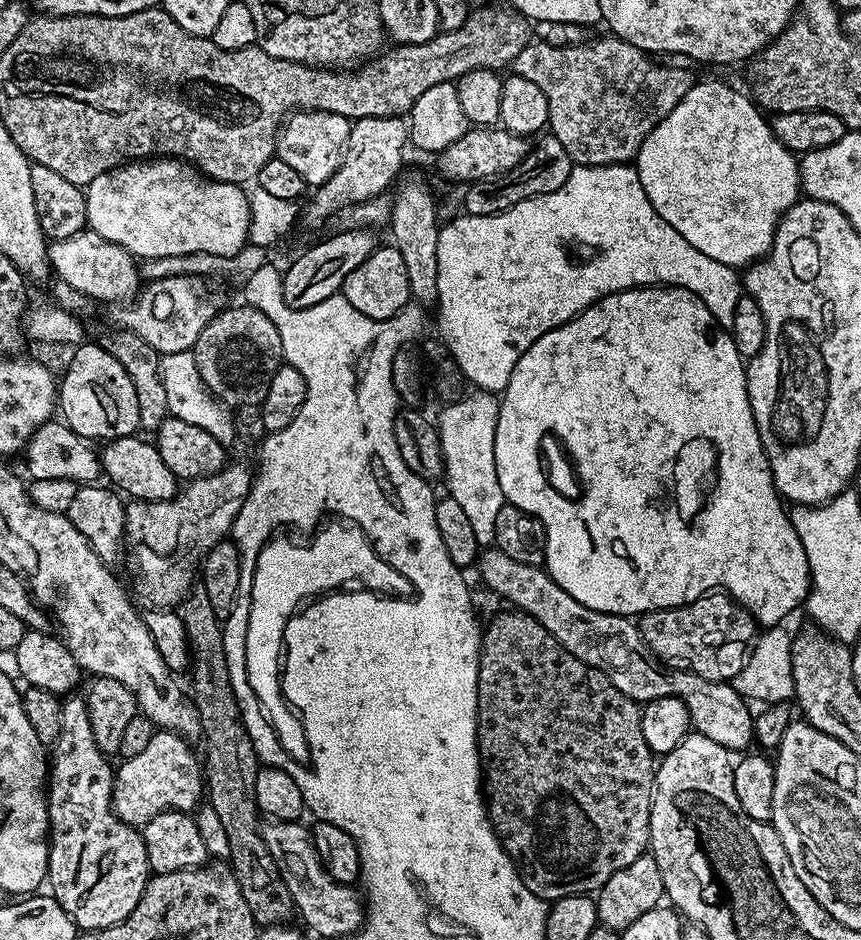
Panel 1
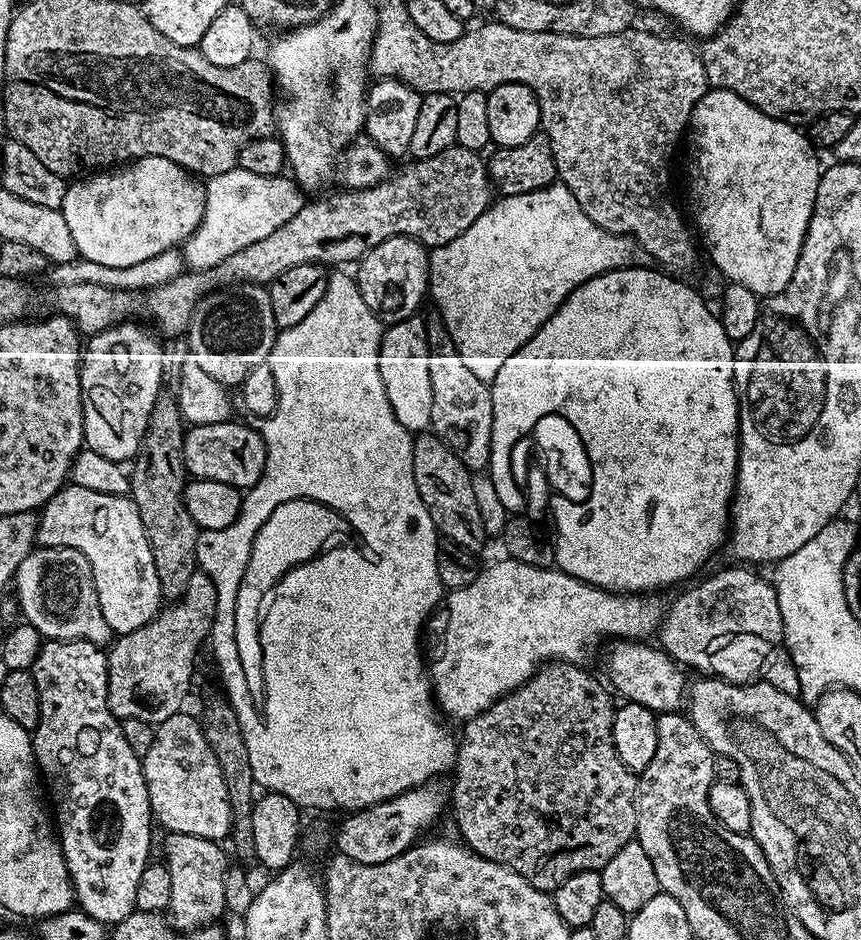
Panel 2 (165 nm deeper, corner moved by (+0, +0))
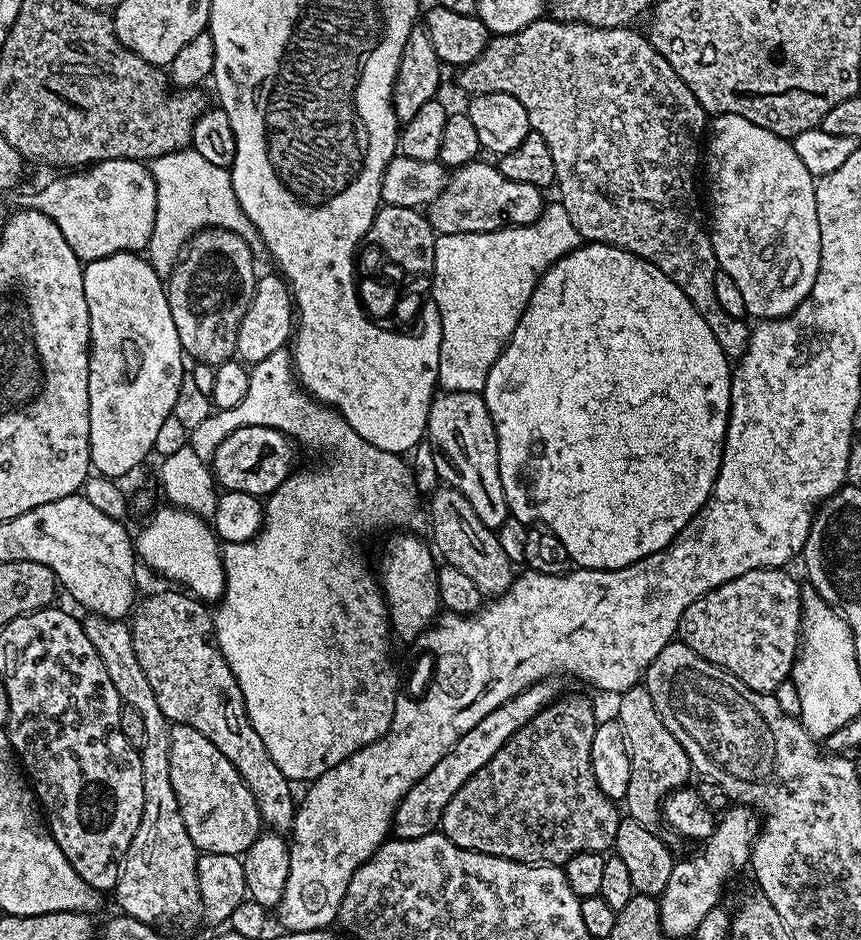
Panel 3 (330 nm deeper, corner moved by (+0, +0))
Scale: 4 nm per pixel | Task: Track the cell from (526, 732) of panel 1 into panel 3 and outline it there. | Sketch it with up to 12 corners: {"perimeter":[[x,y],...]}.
{"perimeter":[[561,695],[450,798],[450,842],[523,864],[607,853],[622,812]]}

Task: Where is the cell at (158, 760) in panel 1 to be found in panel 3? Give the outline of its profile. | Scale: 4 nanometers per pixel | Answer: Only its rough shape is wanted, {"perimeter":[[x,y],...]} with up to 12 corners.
{"perimeter":[[172,724],[170,786],[190,842],[243,857],[254,794],[198,730]]}

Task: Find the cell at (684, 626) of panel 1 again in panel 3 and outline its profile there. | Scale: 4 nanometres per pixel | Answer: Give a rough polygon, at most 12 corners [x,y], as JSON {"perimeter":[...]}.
{"perimeter":[[755,568],[686,606],[679,639],[775,693],[802,584]]}

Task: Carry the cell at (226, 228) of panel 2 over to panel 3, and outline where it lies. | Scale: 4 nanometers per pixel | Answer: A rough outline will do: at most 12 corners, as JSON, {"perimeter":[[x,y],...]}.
{"perimeter":[[191,150],[157,156],[146,259],[171,274],[205,228],[249,242],[229,169]]}

